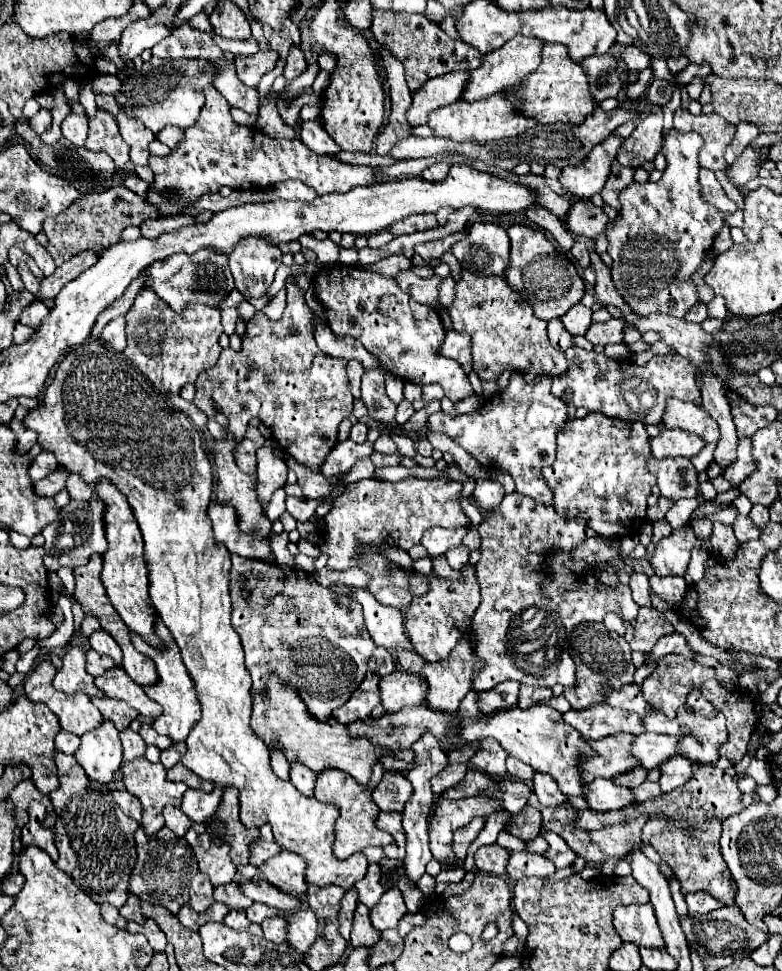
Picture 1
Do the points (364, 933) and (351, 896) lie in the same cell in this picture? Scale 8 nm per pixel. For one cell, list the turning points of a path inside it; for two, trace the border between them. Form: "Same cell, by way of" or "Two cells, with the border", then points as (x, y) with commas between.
Two cells, with the border (348, 943), (350, 942), (353, 927), (353, 916), (356, 912), (356, 907), (358, 906), (359, 902)

